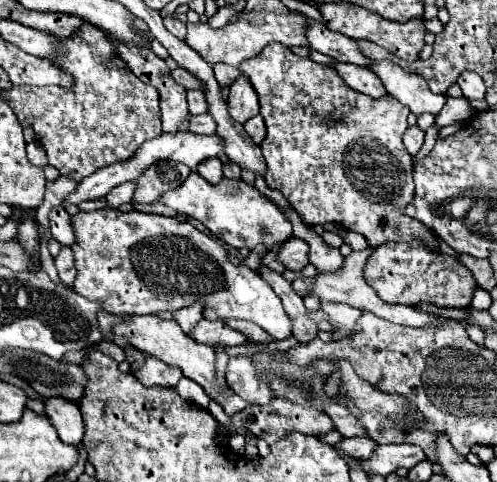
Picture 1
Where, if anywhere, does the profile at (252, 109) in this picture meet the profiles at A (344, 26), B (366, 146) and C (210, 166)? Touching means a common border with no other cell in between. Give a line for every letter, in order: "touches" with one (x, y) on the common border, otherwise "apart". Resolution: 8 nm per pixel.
A: apart
B: touches (254, 91)
C: apart

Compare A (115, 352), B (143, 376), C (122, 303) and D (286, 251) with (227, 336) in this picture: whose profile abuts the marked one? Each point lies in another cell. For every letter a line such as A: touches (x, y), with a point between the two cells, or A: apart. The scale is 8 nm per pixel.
A: apart
B: apart
C: touches (213, 319)
D: apart

